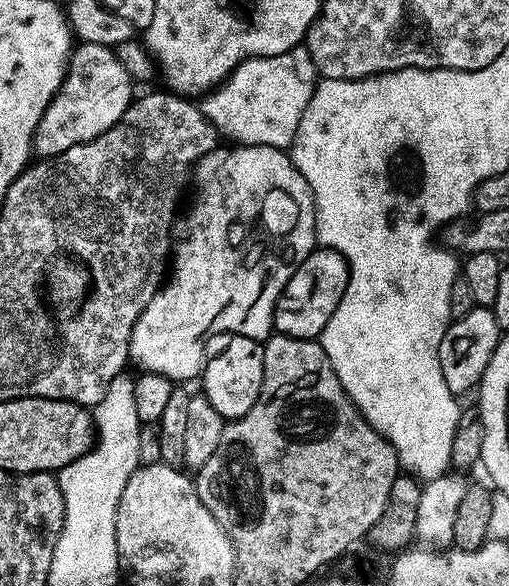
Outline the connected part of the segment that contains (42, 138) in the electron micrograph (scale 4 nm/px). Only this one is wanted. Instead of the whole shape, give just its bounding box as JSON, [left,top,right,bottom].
[32,42,134,159]

